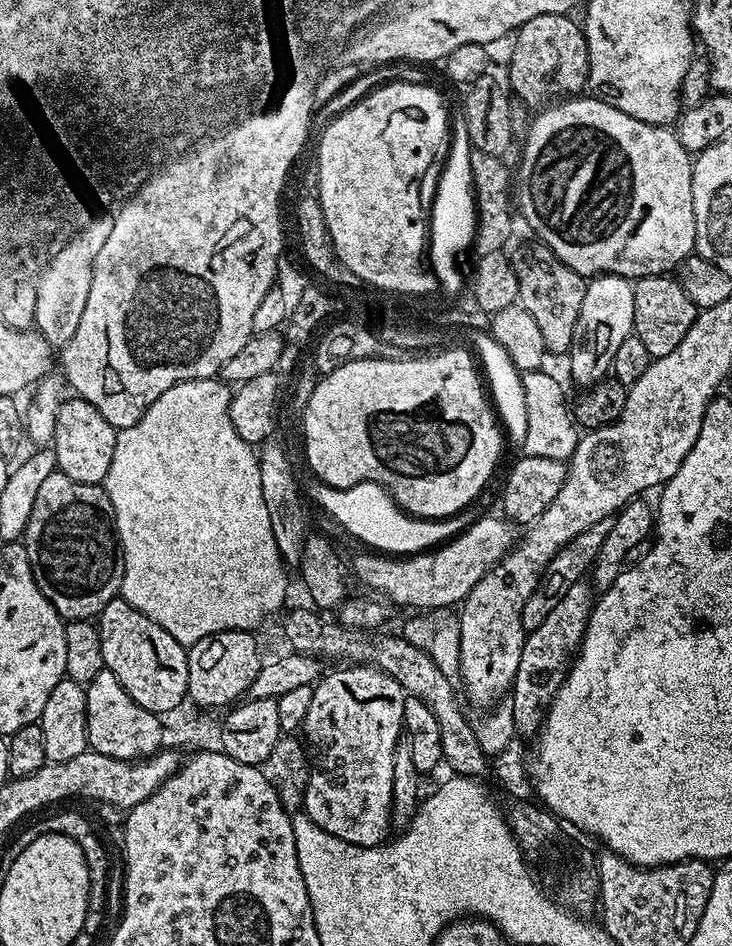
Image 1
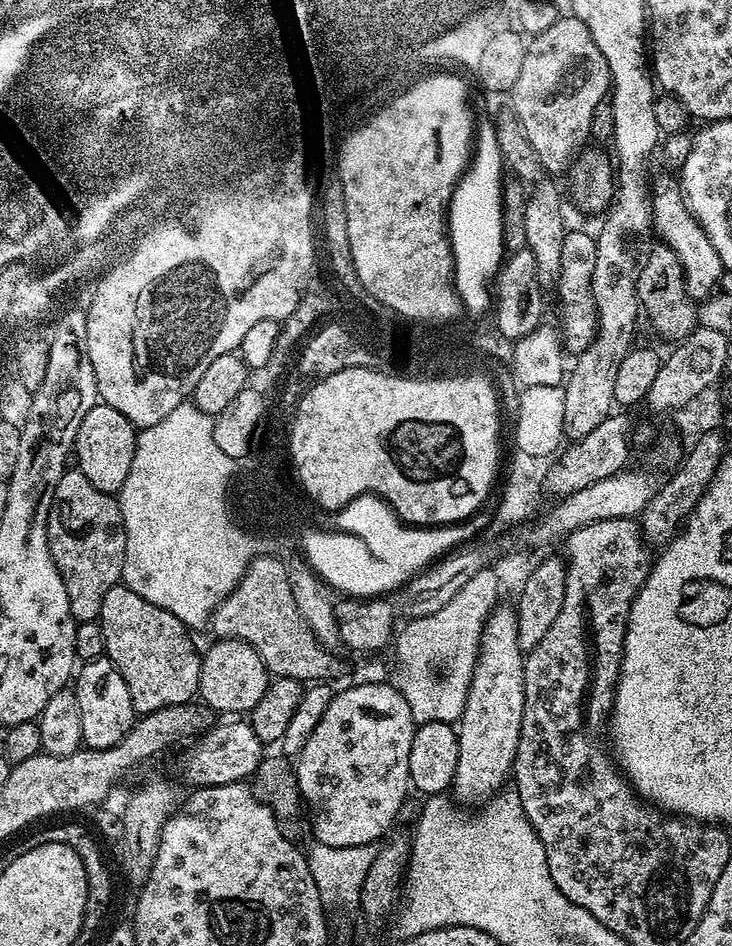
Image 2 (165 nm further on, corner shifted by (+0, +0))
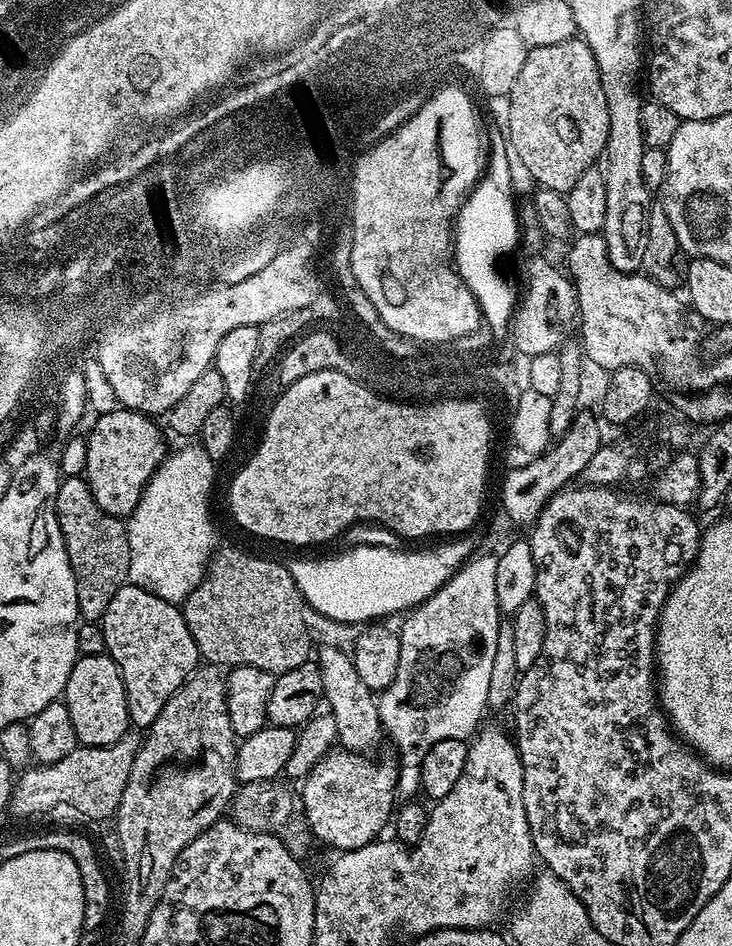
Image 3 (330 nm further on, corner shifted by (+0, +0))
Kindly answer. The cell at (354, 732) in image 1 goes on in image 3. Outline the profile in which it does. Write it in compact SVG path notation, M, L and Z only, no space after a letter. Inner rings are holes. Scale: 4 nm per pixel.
M330 751L321 758L318 766L314 766L314 770L310 770L310 774L303 781L304 813L308 819L308 827L312 829L312 835L319 843L321 840L340 852L353 852L356 848L371 844L383 833L380 831L387 824L389 827L398 804L398 768L395 763L375 764L368 759L372 758L358 752Z

